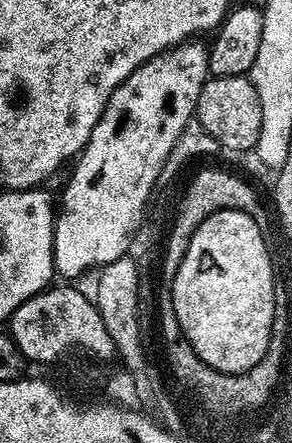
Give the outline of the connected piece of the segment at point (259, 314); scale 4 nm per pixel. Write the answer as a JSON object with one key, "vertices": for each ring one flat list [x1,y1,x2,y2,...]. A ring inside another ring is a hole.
{"vertices":[[219,210,211,214,195,230,190,246,179,264,173,280,175,318,189,345,217,372,239,374,251,370,267,354,272,336,273,311,275,310,275,279,271,250,265,245,265,236,257,225,257,216,239,210]]}

